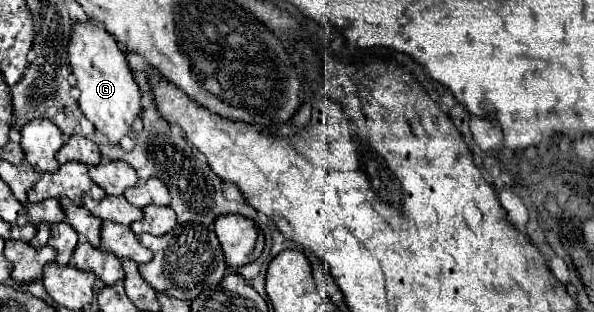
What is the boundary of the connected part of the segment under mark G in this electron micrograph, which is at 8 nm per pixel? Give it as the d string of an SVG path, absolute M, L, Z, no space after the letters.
M92 22L76 24L72 26L68 58L76 76L76 88L80 90L78 102L84 116L94 122L96 130L100 130L112 144L120 144L120 140L130 134L134 120L142 114L142 106L140 88L134 82L118 42L104 28L98 28Z

